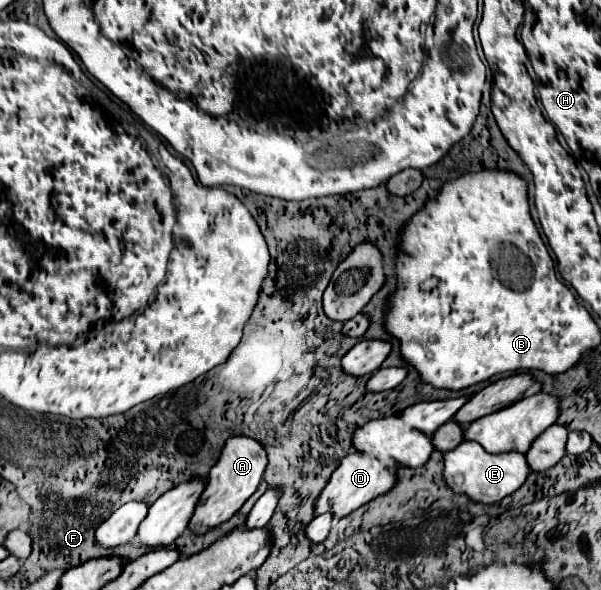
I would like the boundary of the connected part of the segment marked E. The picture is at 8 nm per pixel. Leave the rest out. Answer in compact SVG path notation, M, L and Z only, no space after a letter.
M463 440L457 448L445 452L445 478L447 484L455 492L465 492L475 502L491 504L499 502L505 496L513 494L531 474L531 466L527 464L527 456L521 452L503 452L503 454L489 454L479 442Z

